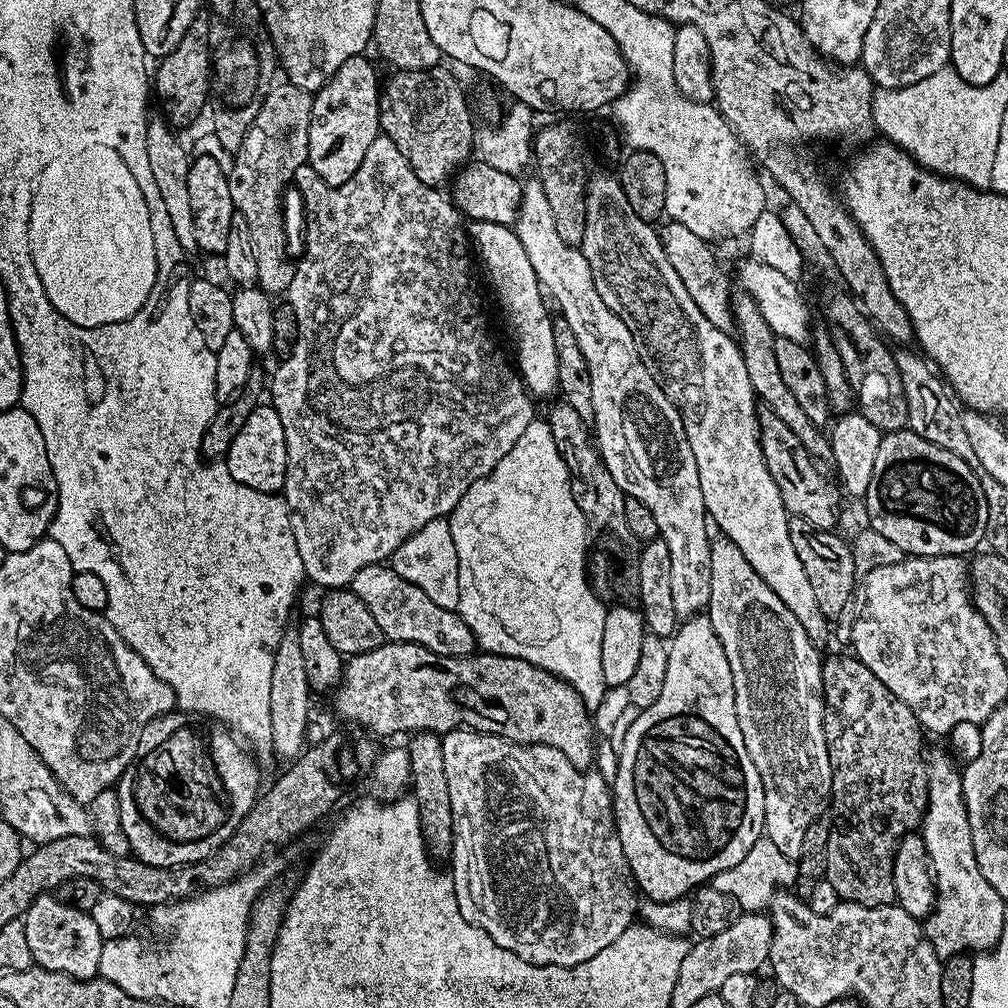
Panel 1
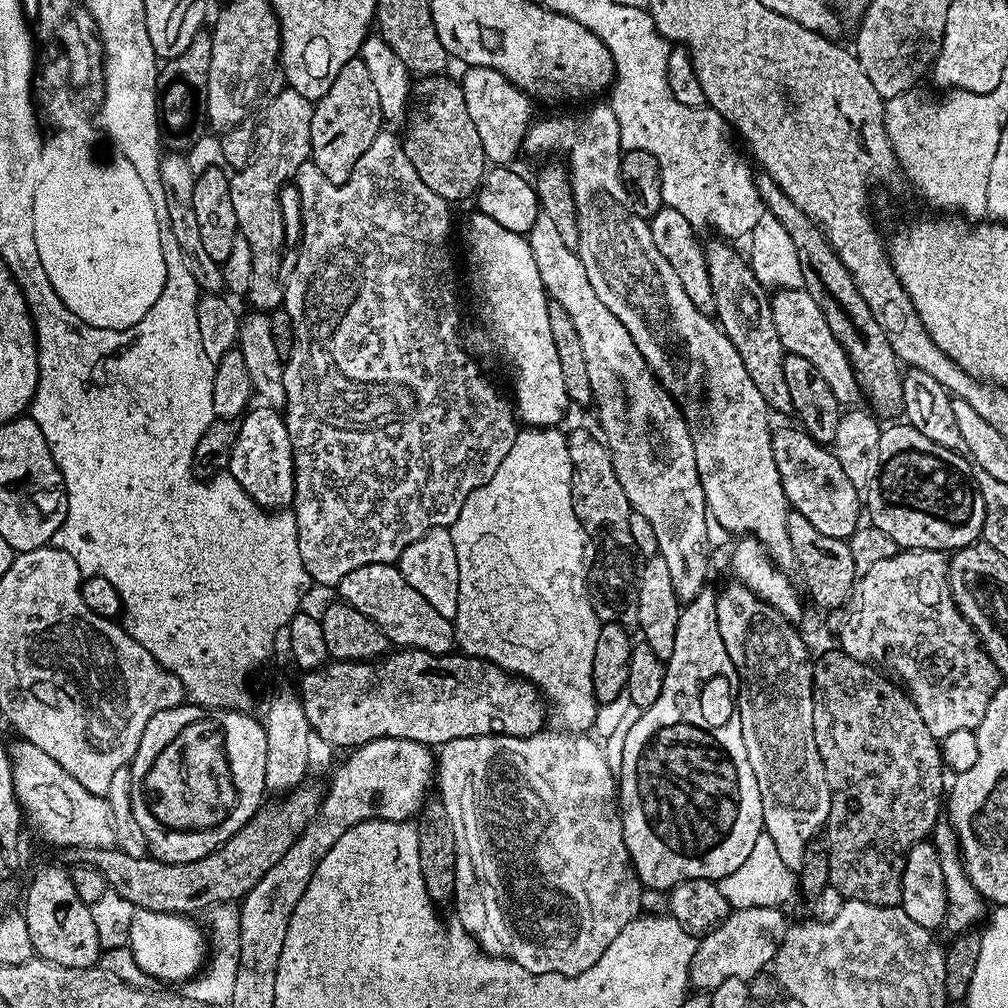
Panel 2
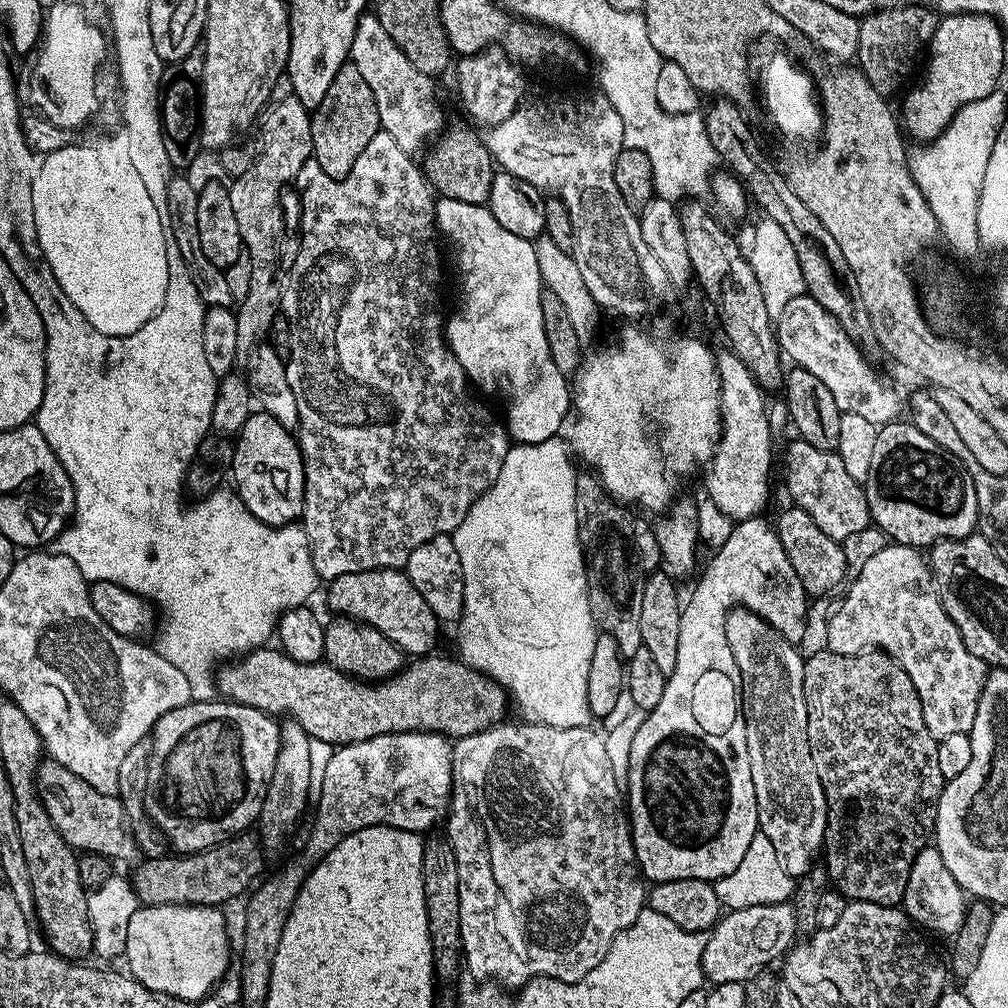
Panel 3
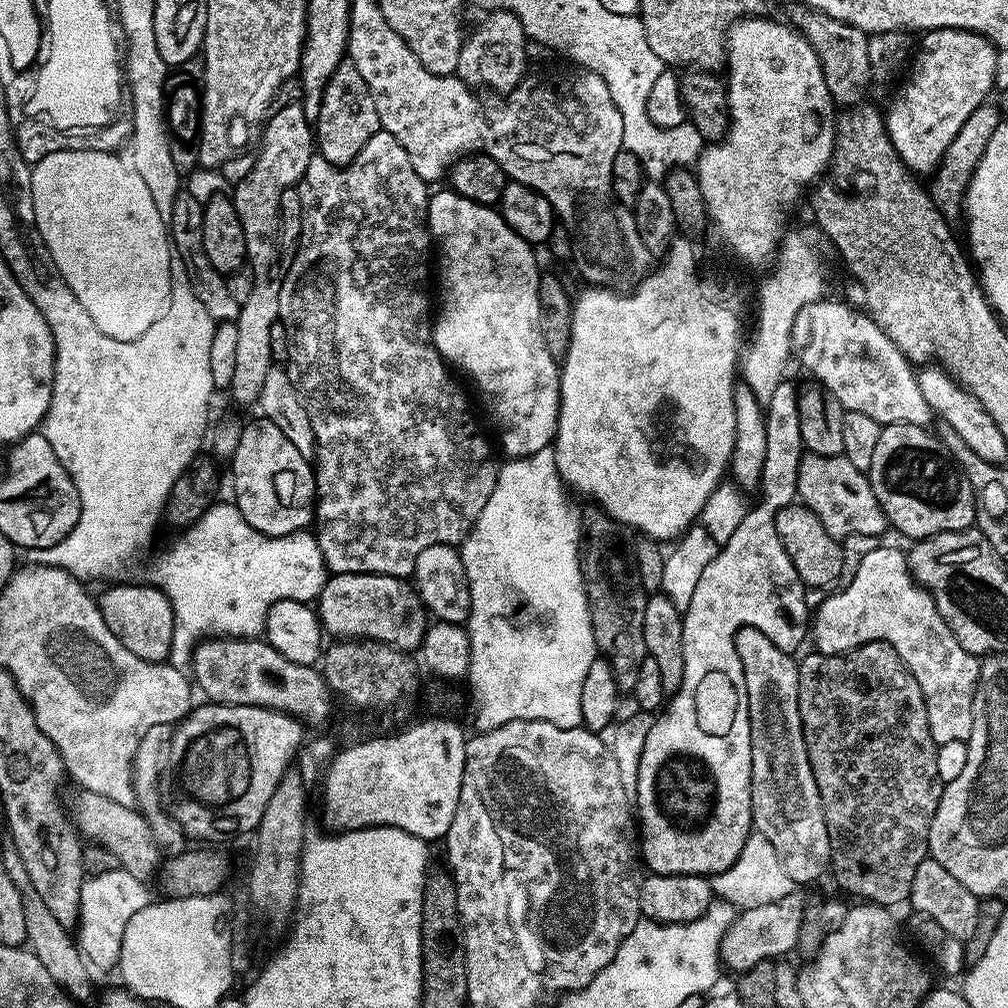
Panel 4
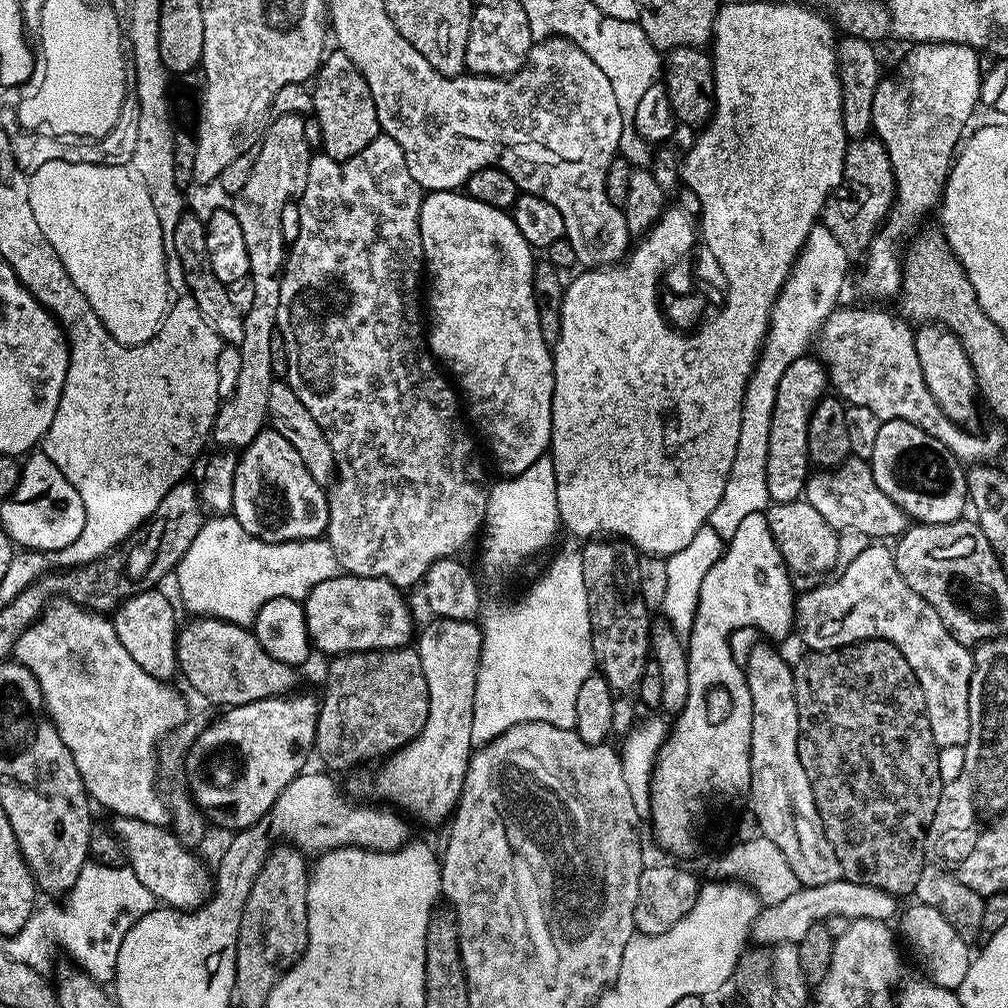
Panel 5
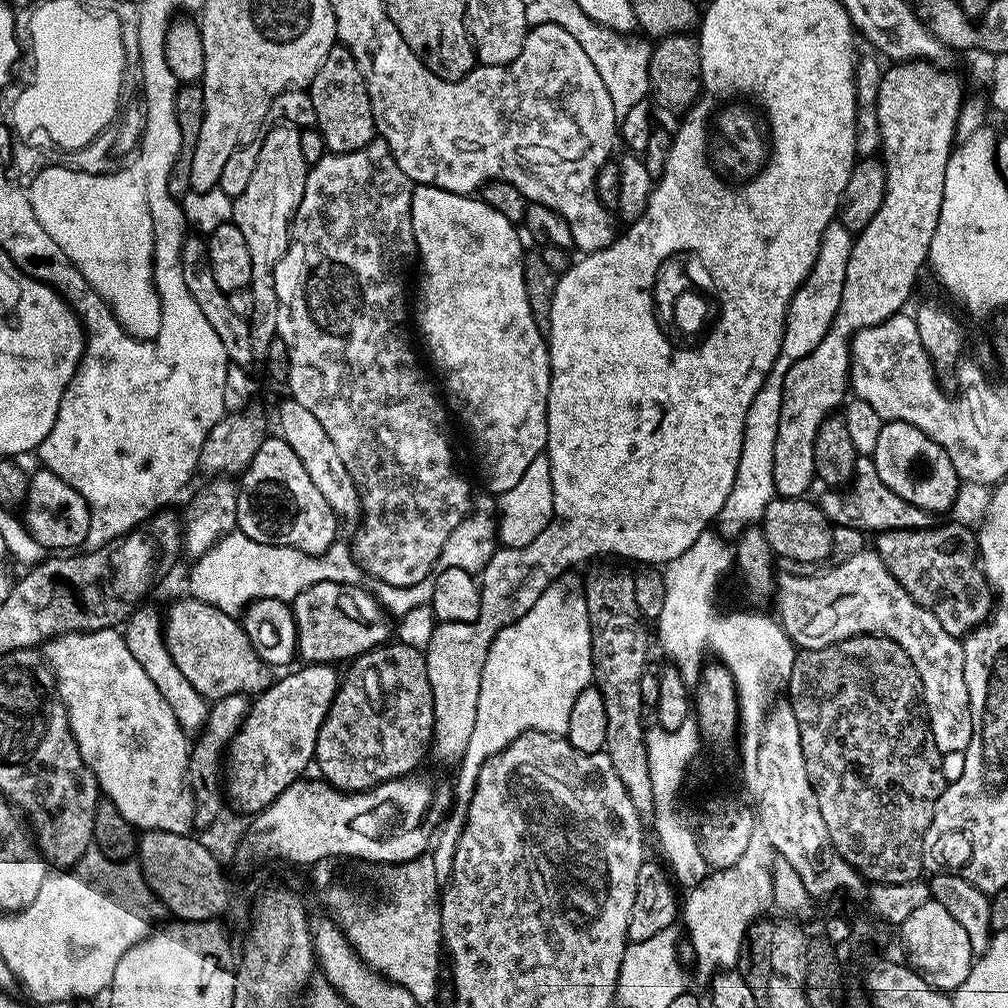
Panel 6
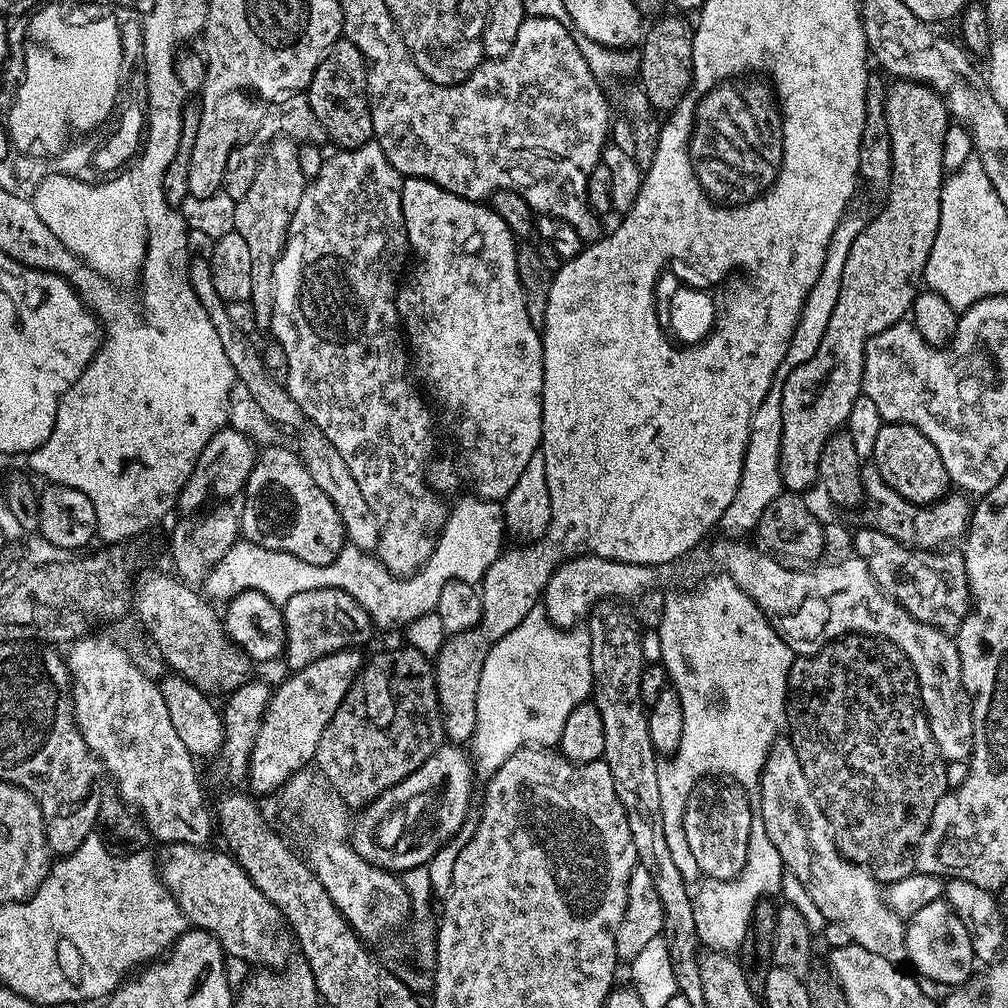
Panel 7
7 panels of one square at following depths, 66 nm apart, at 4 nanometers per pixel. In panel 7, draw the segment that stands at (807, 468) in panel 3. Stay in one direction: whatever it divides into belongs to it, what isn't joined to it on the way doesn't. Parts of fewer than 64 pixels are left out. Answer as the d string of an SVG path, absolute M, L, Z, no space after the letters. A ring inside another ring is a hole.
M875 466L864 468L864 494L866 497L866 507L863 509L864 516L871 527L882 530L882 534L886 534L890 538L894 538L898 542L908 545L909 548L931 548L933 550L943 549L951 540L959 541L961 537L968 531L968 521L972 518L973 505L968 504L967 495L956 494L960 496L952 496L953 494L945 494L932 504L915 504L906 498L902 498L902 494L898 494L898 490L894 490L882 478L882 474Z

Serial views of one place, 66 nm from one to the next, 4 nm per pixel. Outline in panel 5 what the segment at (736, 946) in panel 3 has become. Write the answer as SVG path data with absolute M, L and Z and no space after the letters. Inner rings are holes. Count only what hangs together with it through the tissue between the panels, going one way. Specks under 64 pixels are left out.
M843 878L809 888L802 886L797 892L790 894L790 898L782 898L782 902L761 907L759 914L752 922L750 940L756 946L773 946L780 943L799 944L800 939L815 924L823 922L830 915L844 915L850 921L874 918L892 922L898 916L896 904L898 904L897 897L886 890L878 890L874 886L866 886Z

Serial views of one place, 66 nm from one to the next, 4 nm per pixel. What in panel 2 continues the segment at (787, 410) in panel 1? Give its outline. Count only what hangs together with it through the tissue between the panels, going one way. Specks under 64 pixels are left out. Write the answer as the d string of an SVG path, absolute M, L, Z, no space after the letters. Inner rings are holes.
M712 238L704 244L706 270L710 274L714 294L715 319L724 329L726 338L734 342L734 350L738 350L742 366L746 366L746 374L750 374L758 394L762 394L769 409L773 413L791 413L790 389L786 387L786 374L782 371L786 353L774 322L769 289L758 282L751 263L728 244L731 243L724 238Z

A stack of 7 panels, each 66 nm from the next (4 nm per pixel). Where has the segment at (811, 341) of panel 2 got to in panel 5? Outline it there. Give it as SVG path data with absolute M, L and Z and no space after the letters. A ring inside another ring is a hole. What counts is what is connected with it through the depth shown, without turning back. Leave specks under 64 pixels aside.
M845 306L837 307L836 311L830 314L830 318L825 322L824 327L819 329L818 332L818 344L820 340L820 353L818 353L819 359L822 361L825 368L828 370L828 378L831 387L834 389L835 395L839 396L841 400L847 402L849 405L864 406L865 408L872 410L877 418L882 422L885 420L905 420L910 422L914 426L918 426L922 430L926 430L926 434L930 434L934 438L938 438L938 442L942 442L948 449L953 452L957 458L965 465L975 466L981 462L995 461L995 456L999 454L1000 447L1003 446L1004 440L998 433L992 432L989 436L976 436L980 434L973 434L971 431L958 427L957 424L952 422L950 418L946 418L946 414L942 414L942 410L938 406L938 402L934 402L934 394L930 394L930 390L926 386L924 381L924 375L922 374L922 366L918 362L918 350L916 349L916 337L913 329L910 327L909 321L903 318L897 318L891 316L888 312L879 312L879 307L868 306L872 308L844 308Z

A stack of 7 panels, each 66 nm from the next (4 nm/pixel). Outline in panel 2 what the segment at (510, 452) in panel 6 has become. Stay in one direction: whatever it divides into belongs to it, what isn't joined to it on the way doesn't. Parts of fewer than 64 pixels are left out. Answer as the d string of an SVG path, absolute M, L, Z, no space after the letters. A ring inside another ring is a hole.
M473 211L473 216L468 220L468 229L464 232L464 240L468 243L468 264L472 267L472 288L476 291L476 316L480 319L480 324L484 327L484 344L488 348L496 351L496 356L504 364L512 367L512 372L516 375L516 396L514 395L514 411L521 421L530 428L550 428L559 425L560 419L564 416L564 411L570 408L570 401L566 394L566 382L562 382L562 366L558 363L558 350L554 350L554 338L550 335L550 314L548 313L548 301L550 299L544 291L542 274L538 270L536 253L529 241L523 235L514 230L506 230L506 226L498 226L494 218L483 216L480 211Z

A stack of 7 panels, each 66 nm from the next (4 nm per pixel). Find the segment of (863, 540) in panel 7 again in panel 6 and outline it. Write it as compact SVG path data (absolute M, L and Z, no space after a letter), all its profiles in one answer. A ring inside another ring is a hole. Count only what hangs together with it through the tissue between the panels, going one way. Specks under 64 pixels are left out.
M944 524L941 528L932 526L927 530L914 532L894 530L879 533L875 540L874 550L893 578L906 590L906 594L910 594L910 598L914 598L914 602L921 604L930 614L934 614L934 618L938 618L938 622L942 622L942 630L946 630L946 634L963 638L992 615L994 597L987 580L980 572L971 527L968 529L964 524Z

